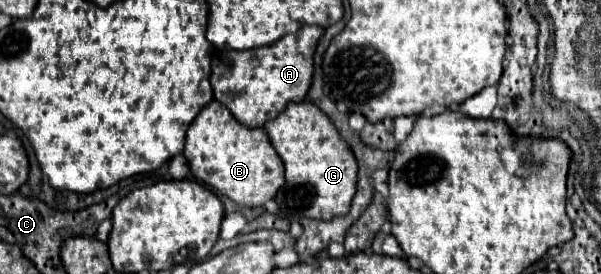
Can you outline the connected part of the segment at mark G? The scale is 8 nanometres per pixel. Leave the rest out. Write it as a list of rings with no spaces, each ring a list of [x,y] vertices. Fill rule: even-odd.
[[[288,103],[276,119],[266,121],[264,131],[286,169],[286,183],[274,197],[282,217],[332,219],[350,209],[350,201],[356,193],[356,159],[348,143],[314,103]]]

